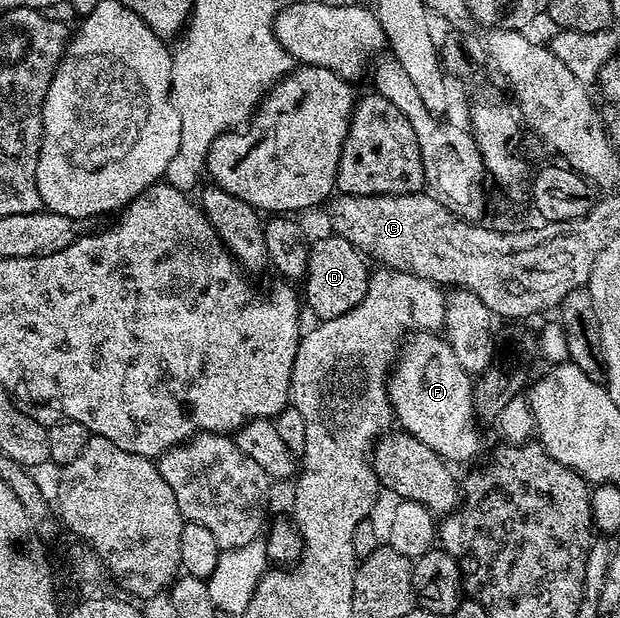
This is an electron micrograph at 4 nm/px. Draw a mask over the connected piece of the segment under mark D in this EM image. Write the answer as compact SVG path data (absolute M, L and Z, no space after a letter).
M327 233L323 239L313 240L310 243L310 256L308 257L308 269L304 276L306 283L306 295L304 291L304 303L318 314L319 320L340 317L360 301L364 301L364 293L370 288L371 268L366 268L367 260L363 252L342 235Z

